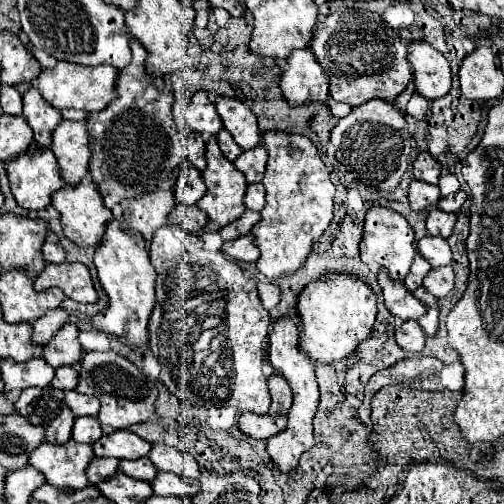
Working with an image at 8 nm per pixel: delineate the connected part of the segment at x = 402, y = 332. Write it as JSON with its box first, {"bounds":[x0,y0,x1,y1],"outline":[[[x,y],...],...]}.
{"bounds":[395,321,425,353],"outline":[[[403,321],[403,325],[395,331],[395,341],[403,351],[419,353],[425,347],[425,333],[419,329],[417,321]]]}

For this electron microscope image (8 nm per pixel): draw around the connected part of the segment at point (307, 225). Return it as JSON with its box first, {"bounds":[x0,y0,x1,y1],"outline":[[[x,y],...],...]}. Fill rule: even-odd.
{"bounds":[251,129,335,279],"outline":[[[271,129],[261,131],[261,141],[269,153],[263,179],[267,203],[261,211],[261,221],[251,229],[251,233],[261,249],[261,257],[257,261],[259,271],[269,279],[277,279],[287,273],[295,273],[325,233],[333,219],[335,185],[331,181],[331,171],[323,165],[317,155],[317,147],[307,135]]]}

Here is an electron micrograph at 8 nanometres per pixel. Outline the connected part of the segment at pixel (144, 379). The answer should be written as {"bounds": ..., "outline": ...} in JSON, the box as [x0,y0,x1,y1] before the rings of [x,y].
{"bounds":[77,351,159,429],"outline":[[[113,351],[85,353],[83,361],[79,363],[77,391],[93,395],[101,401],[101,411],[97,417],[101,425],[111,425],[113,429],[129,429],[131,425],[151,419],[155,415],[155,403],[159,399],[157,385],[143,371],[139,371],[129,359]]]}

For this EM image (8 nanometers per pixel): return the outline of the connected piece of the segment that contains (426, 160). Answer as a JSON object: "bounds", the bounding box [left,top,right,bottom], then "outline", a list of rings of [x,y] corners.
{"bounds":[413,151,441,183],"outline":[[[423,151],[413,161],[413,173],[415,173],[415,179],[419,179],[419,181],[437,183],[439,175],[441,175],[441,163],[437,159],[433,159],[427,151]]]}

